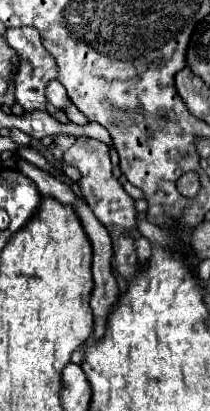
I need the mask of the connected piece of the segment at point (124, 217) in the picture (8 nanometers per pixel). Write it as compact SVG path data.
M77 138L75 144L69 150L65 150L61 162L69 164L81 172L81 178L77 182L81 188L81 196L93 210L95 218L107 228L111 242L113 242L113 270L121 278L131 280L135 276L135 272L139 270L135 238L131 236L131 232L137 230L137 208L135 208L135 200L123 190L121 182L111 174L109 146L99 140L93 140L93 138Z

